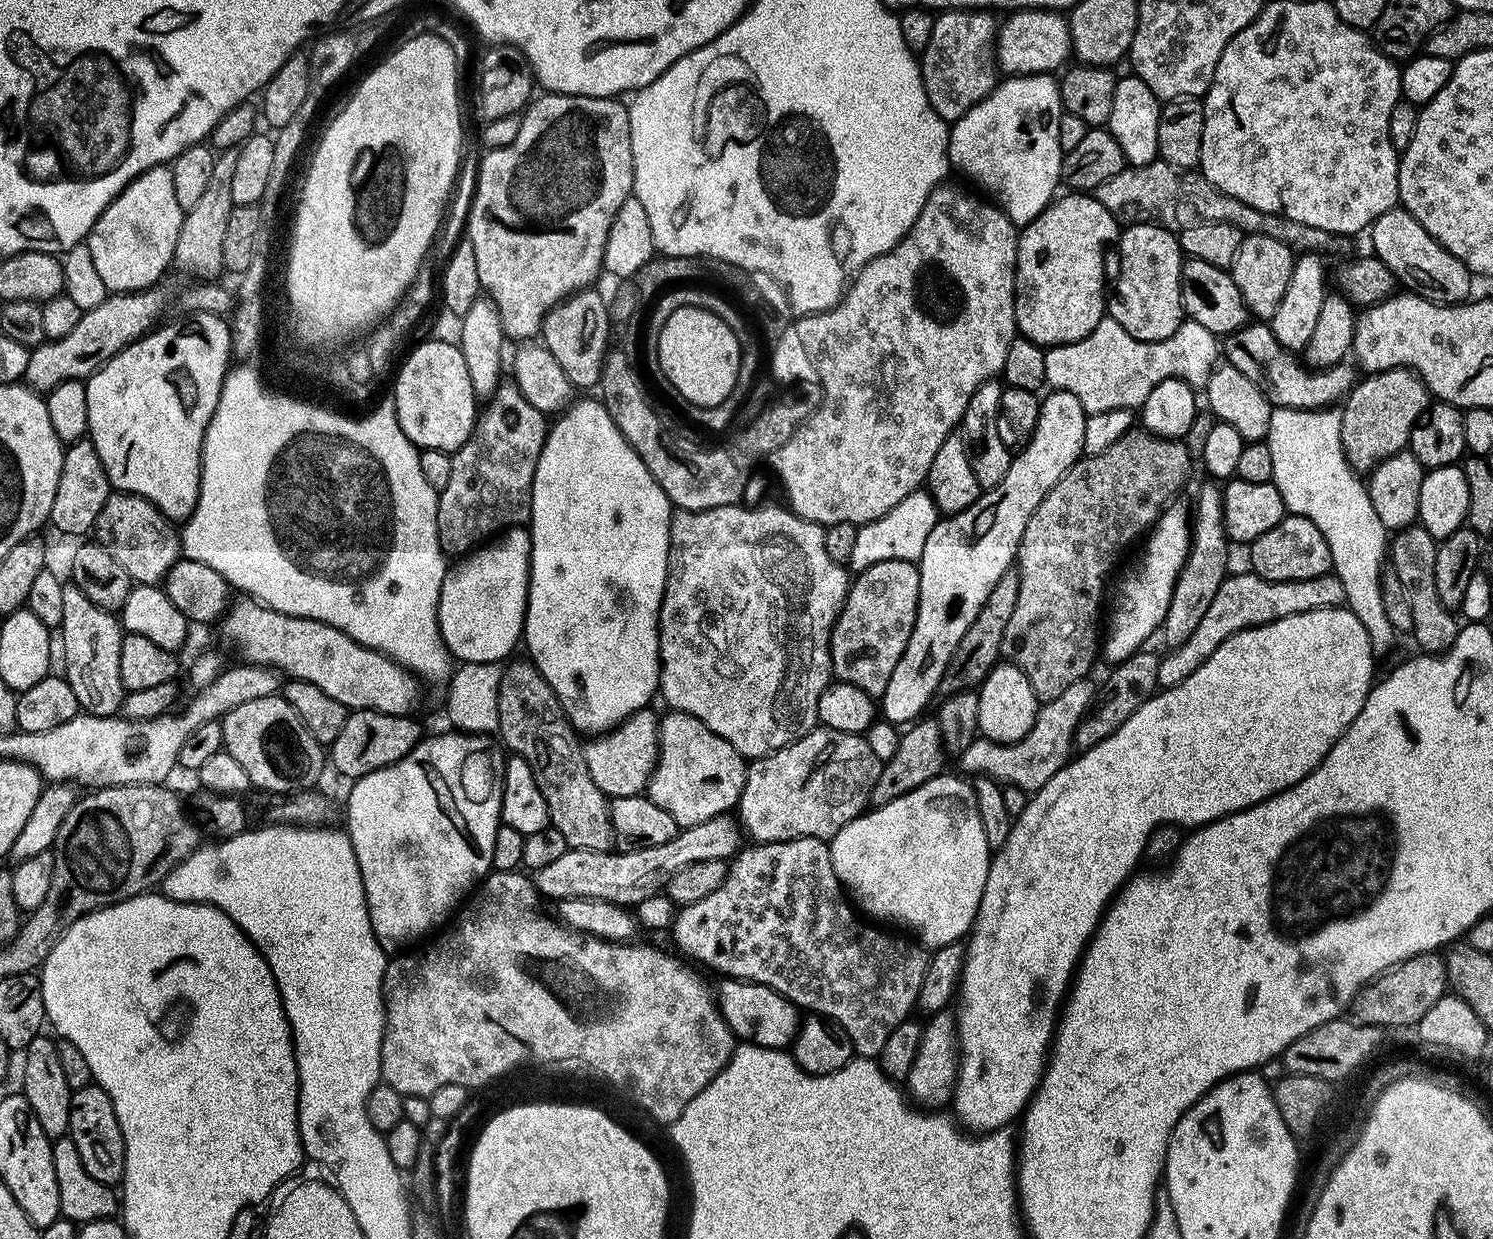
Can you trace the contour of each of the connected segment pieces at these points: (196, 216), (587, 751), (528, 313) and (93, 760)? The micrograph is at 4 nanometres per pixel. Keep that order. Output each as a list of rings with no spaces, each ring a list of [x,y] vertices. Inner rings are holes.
[[[235,151],[221,152],[214,162],[214,171],[206,191],[191,210],[184,213],[182,230],[178,230],[178,242],[172,255],[175,267],[184,272],[197,272],[199,279],[212,282],[217,279],[219,272],[225,271],[222,258],[222,242],[226,238],[226,226],[230,222],[230,214],[234,207],[230,198],[230,185],[234,183]]]
[[[653,708],[638,709],[611,731],[597,735],[583,745],[586,770],[590,770],[594,786],[598,786],[605,796],[639,796],[647,789],[648,779],[656,769],[656,759],[660,756],[660,716]]]
[[[540,94],[529,103],[528,107],[524,109],[520,116],[520,125],[518,126],[518,138],[514,138],[514,142],[510,146],[502,146],[501,148],[494,148],[485,151],[483,154],[484,161],[480,164],[480,173],[476,176],[476,193],[472,196],[472,209],[468,212],[468,232],[466,232],[466,239],[474,246],[474,258],[478,262],[478,278],[480,279],[481,289],[490,297],[493,304],[496,305],[500,321],[504,327],[505,337],[516,339],[516,342],[528,342],[533,339],[532,336],[541,331],[544,326],[544,319],[546,314],[555,308],[562,300],[567,300],[575,292],[582,292],[585,288],[595,285],[597,282],[596,275],[602,272],[604,268],[604,251],[606,250],[606,240],[610,234],[610,226],[614,222],[614,218],[618,214],[618,210],[622,206],[622,202],[626,202],[629,196],[633,195],[634,189],[632,183],[634,182],[634,150],[630,142],[630,118],[628,117],[628,109],[621,101],[616,98],[609,98],[606,96],[561,96],[559,94]]]
[[[236,662],[233,668],[227,667],[216,680],[199,689],[195,693],[197,696],[181,712],[173,711],[139,722],[119,715],[81,714],[70,718],[70,722],[62,722],[62,726],[54,726],[54,730],[33,733],[29,740],[35,758],[34,766],[45,781],[71,782],[76,786],[164,784],[172,768],[177,767],[178,750],[182,750],[186,737],[198,730],[198,726],[220,720],[230,710],[234,710],[234,706],[242,706],[242,702],[275,696],[281,688],[282,676],[275,668]]]

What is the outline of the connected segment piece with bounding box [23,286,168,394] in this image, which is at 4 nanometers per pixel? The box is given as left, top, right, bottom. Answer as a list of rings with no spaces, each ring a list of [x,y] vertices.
[[[153,286],[142,292],[109,294],[102,302],[98,302],[98,306],[94,306],[94,310],[81,312],[78,323],[70,330],[70,334],[62,334],[62,338],[57,340],[45,339],[43,344],[31,349],[23,383],[38,393],[47,394],[54,390],[54,386],[58,386],[58,382],[87,381],[110,358],[153,331],[160,311],[168,304],[168,296],[162,289],[163,287]]]

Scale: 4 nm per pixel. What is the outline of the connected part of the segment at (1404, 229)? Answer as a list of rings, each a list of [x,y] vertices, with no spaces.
[[[1402,206],[1391,208],[1386,214],[1379,216],[1371,226],[1370,235],[1371,251],[1396,275],[1397,281],[1407,291],[1441,306],[1465,303],[1473,295],[1472,271],[1458,257],[1450,254],[1450,250],[1441,246],[1424,229],[1422,222],[1418,222],[1418,218],[1414,218]]]

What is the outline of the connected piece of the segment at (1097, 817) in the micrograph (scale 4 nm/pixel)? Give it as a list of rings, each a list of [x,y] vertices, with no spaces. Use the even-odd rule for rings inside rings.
[[[1346,606],[1338,608],[1319,608],[1302,614],[1287,616],[1273,624],[1259,624],[1257,628],[1245,628],[1236,632],[1229,640],[1222,642],[1210,654],[1210,658],[1194,674],[1190,674],[1176,688],[1165,688],[1153,694],[1134,714],[1122,723],[1112,736],[1098,742],[1093,748],[1079,753],[1064,768],[1046,782],[1036,792],[1031,793],[1018,819],[1013,823],[1005,844],[991,857],[986,874],[986,886],[982,890],[982,902],[976,911],[976,923],[972,925],[966,940],[964,969],[960,975],[958,1004],[956,1012],[956,1034],[960,1050],[960,1069],[956,1075],[954,1089],[954,1109],[959,1123],[969,1133],[987,1134],[999,1128],[1008,1128],[1011,1120],[1027,1108],[1032,1095],[1040,1086],[1044,1066],[1050,1055],[1052,1037],[1058,1023],[1058,1013],[1066,1000],[1066,993],[1074,980],[1074,973],[1084,954],[1088,941],[1096,933],[1100,918],[1112,903],[1117,891],[1128,883],[1137,871],[1136,863],[1145,855],[1148,838],[1161,826],[1179,826],[1181,829],[1195,830],[1205,824],[1213,824],[1231,812],[1241,812],[1254,805],[1285,792],[1302,778],[1306,778],[1324,760],[1324,755],[1332,749],[1336,739],[1354,722],[1362,710],[1364,699],[1374,683],[1372,677],[1372,647],[1366,634],[1366,626]]]

